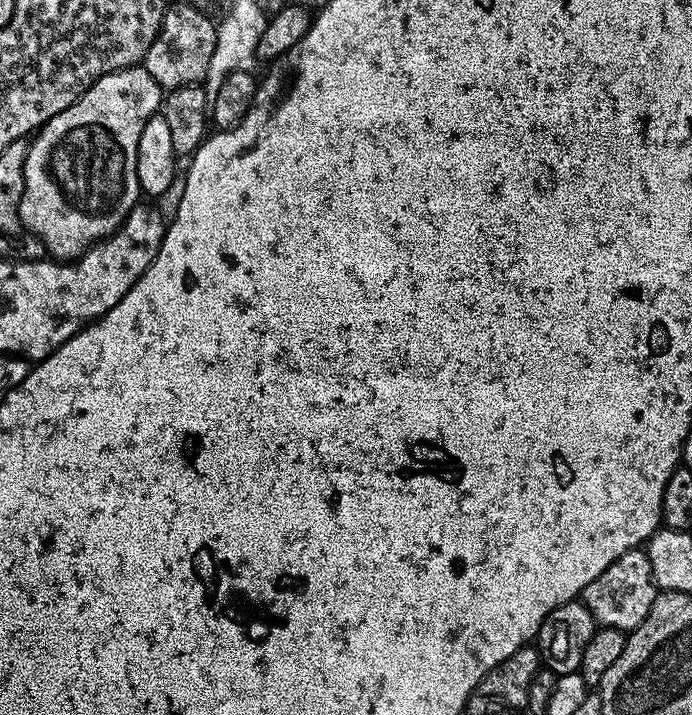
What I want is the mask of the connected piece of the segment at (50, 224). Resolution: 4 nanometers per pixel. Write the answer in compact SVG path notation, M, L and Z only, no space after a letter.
M143 66L119 68L117 72L111 72L102 78L98 78L98 82L91 84L73 104L66 106L66 110L62 110L62 114L54 114L54 118L47 120L43 128L35 133L34 139L36 141L33 139L29 143L26 162L24 163L24 189L20 199L20 221L28 227L29 232L34 233L43 242L45 253L56 258L79 257L87 252L93 244L98 244L104 237L111 236L120 227L120 223L128 217L130 210L136 207L142 196L138 174L136 173L138 138L142 138L142 126L146 126L148 119L157 115L161 108L162 89L158 86L158 82L154 82L154 78L150 78L150 74Z

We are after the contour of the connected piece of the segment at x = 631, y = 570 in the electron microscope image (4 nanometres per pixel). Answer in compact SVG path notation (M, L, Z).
M635 548L622 554L622 558L610 562L610 566L606 566L606 570L602 570L602 574L598 574L598 578L594 578L594 582L584 588L582 603L588 607L597 625L631 630L639 626L646 614L650 614L650 606L654 606L657 595L648 553Z

